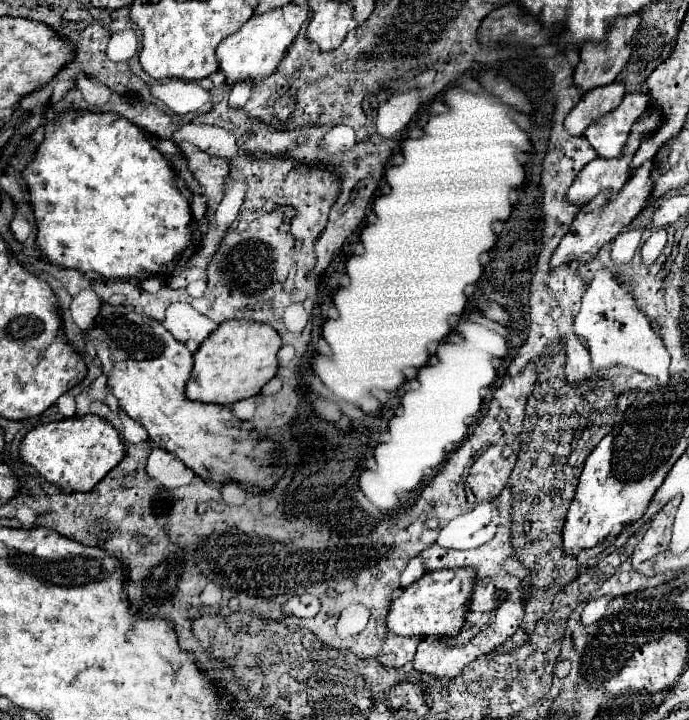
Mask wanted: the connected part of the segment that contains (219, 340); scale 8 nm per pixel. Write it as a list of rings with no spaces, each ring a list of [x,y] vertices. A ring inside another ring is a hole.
[[[224,322],[194,354],[194,370],[186,386],[186,396],[198,402],[232,406],[238,400],[260,394],[260,390],[278,372],[278,350],[282,348],[280,334],[262,322]]]

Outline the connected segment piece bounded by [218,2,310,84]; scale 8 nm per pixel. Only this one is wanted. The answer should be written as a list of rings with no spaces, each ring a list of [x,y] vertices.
[[[290,2],[278,10],[270,10],[266,14],[254,14],[238,32],[224,38],[218,46],[218,60],[220,60],[220,70],[226,72],[226,82],[228,84],[236,84],[242,80],[258,82],[268,74],[272,74],[308,16],[310,16],[308,6],[298,6]]]

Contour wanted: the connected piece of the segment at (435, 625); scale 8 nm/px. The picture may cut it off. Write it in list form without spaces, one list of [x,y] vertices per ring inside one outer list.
[[[470,568],[434,570],[424,574],[394,598],[388,612],[388,628],[400,636],[456,636],[466,620],[476,574]]]

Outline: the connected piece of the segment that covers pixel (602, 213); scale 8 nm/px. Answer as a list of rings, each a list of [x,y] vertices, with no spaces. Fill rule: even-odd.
[[[654,158],[654,160],[646,162],[646,166],[640,166],[632,174],[632,178],[624,184],[624,188],[618,194],[614,194],[614,198],[610,198],[610,194],[598,194],[598,198],[588,202],[578,212],[568,234],[562,238],[558,250],[552,256],[552,268],[560,266],[564,262],[572,262],[572,260],[590,262],[604,244],[614,240],[642,212],[642,206],[646,206],[646,198],[650,198],[650,170],[654,170],[654,162],[658,162],[658,160]]]

